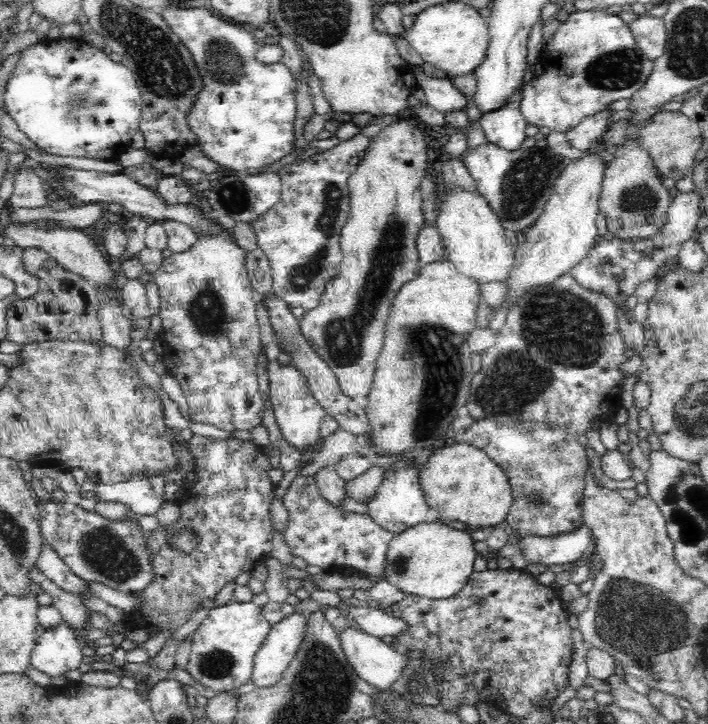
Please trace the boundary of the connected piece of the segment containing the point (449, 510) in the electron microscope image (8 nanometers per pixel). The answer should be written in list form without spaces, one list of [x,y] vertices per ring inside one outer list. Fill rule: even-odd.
[[[458,442],[433,451],[420,473],[425,505],[438,512],[442,524],[489,529],[502,523],[512,504],[512,492],[502,470],[482,450]]]

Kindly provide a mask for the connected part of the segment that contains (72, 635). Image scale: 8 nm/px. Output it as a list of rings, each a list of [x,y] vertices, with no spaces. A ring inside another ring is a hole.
[[[63,620],[54,627],[45,628],[34,642],[30,664],[51,677],[74,670],[82,662],[84,641]]]

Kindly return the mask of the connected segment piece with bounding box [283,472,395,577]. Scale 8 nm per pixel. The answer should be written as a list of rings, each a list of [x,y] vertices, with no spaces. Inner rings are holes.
[[[300,473],[288,486],[283,497],[288,511],[288,524],[284,540],[292,558],[302,558],[310,566],[320,566],[325,571],[339,571],[342,566],[355,566],[365,576],[381,577],[388,542],[394,533],[378,525],[369,514],[356,514],[338,510],[324,501],[316,485],[316,474]]]

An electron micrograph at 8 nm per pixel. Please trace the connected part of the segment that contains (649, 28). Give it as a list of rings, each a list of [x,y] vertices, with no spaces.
[[[645,14],[632,22],[630,28],[645,58],[655,61],[664,55],[667,46],[667,30],[663,18]]]

